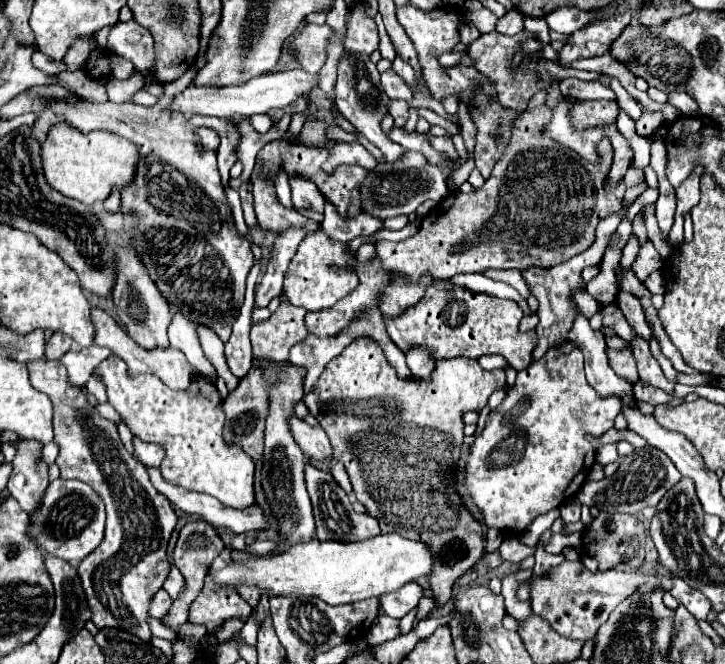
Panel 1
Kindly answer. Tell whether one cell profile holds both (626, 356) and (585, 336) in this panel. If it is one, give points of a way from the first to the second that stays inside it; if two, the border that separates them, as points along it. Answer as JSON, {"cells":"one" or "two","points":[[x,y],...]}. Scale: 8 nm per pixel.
{"cells":"two","points":[[609,349],[608,354],[609,359],[611,359],[610,366],[612,370],[615,370],[618,376],[627,380],[629,385],[633,385]]}

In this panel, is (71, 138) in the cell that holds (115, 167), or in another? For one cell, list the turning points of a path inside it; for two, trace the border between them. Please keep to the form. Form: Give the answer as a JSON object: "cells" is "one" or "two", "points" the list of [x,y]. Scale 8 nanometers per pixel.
{"cells":"one","points":[[89,156]]}

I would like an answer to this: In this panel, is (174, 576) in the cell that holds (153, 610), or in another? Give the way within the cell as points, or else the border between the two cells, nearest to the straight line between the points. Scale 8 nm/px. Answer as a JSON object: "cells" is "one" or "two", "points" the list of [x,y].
{"cells":"two","points":[[162,589],[166,590],[166,592],[168,592],[168,594],[170,595],[170,598],[173,599]]}

